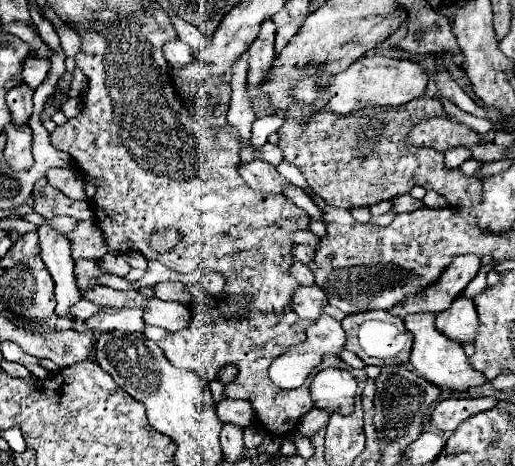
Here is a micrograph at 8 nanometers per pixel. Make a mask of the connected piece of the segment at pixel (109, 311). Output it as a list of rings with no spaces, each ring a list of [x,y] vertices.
[[[104,307],[100,313],[96,313],[90,319],[86,319],[86,323],[96,333],[112,331],[112,329],[142,331],[146,327],[142,309],[112,309],[112,307]]]

